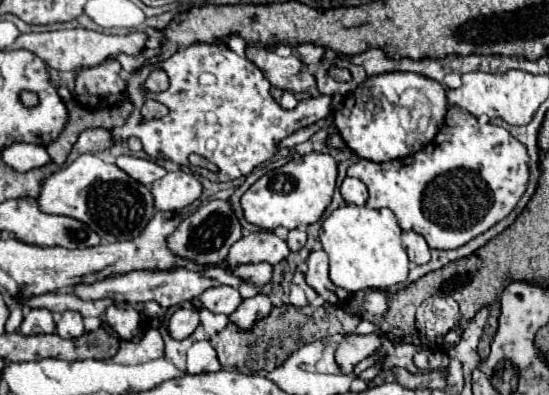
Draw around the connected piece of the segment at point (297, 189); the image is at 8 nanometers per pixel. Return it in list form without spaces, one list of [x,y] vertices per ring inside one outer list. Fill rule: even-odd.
[[[311,152],[299,160],[291,160],[285,166],[267,172],[265,176],[261,176],[241,198],[241,206],[245,210],[245,218],[263,228],[263,230],[275,230],[277,226],[285,226],[287,230],[299,228],[299,226],[307,226],[307,224],[315,224],[321,220],[325,208],[329,206],[333,192],[335,192],[335,182],[337,182],[337,162],[329,156],[329,154],[319,154],[319,152]]]

